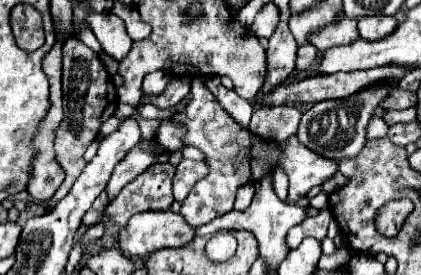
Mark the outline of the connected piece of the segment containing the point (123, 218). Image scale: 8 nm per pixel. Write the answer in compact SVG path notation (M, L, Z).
M154 163L134 181L130 181L106 209L112 223L126 225L132 213L148 209L168 209L172 197L172 177L176 167L170 163Z

